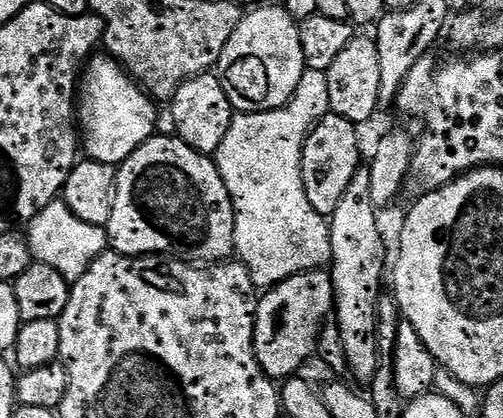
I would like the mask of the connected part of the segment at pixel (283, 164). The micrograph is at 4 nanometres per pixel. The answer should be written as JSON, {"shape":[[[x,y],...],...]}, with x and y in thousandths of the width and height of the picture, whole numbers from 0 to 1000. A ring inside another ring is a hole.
{"shape":[[[606,167],[600,194],[592,194],[592,213],[569,251],[543,266],[463,273],[457,309],[449,309],[449,328],[441,328],[441,347],[431,356],[425,378],[441,433],[461,474],[461,495],[469,505],[465,600],[475,627],[483,629],[497,653],[503,689],[539,691],[581,658],[644,644],[660,627],[660,555],[654,526],[628,510],[616,490],[602,447],[600,414],[604,342],[658,263],[652,172]]]}

